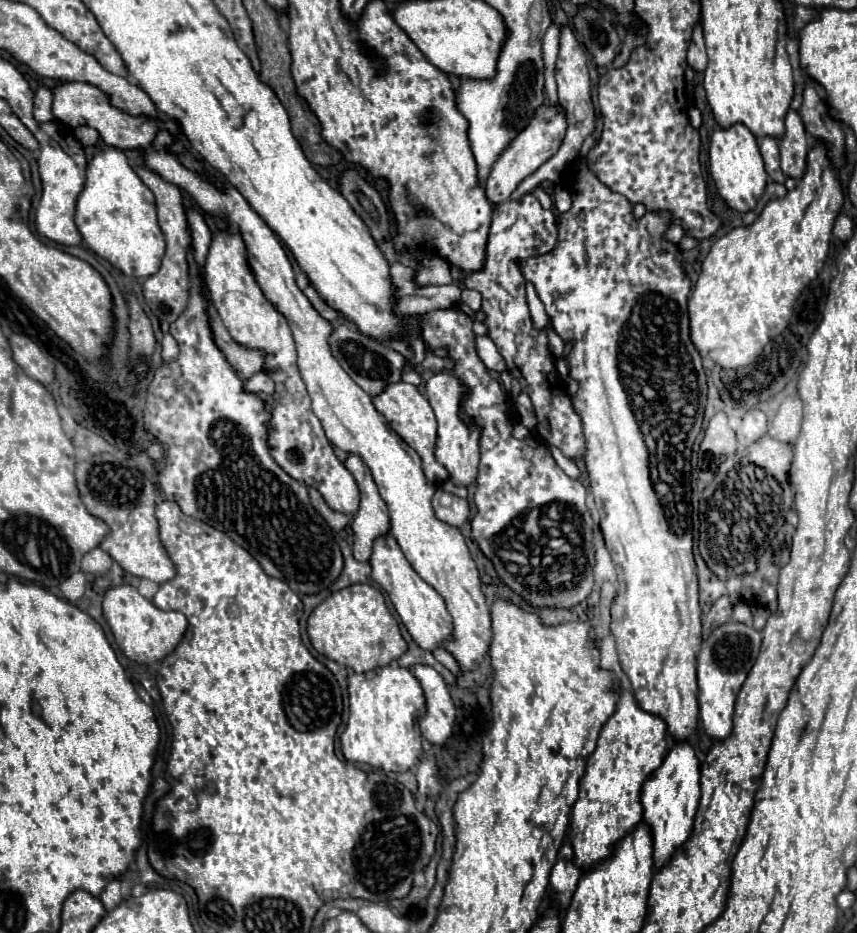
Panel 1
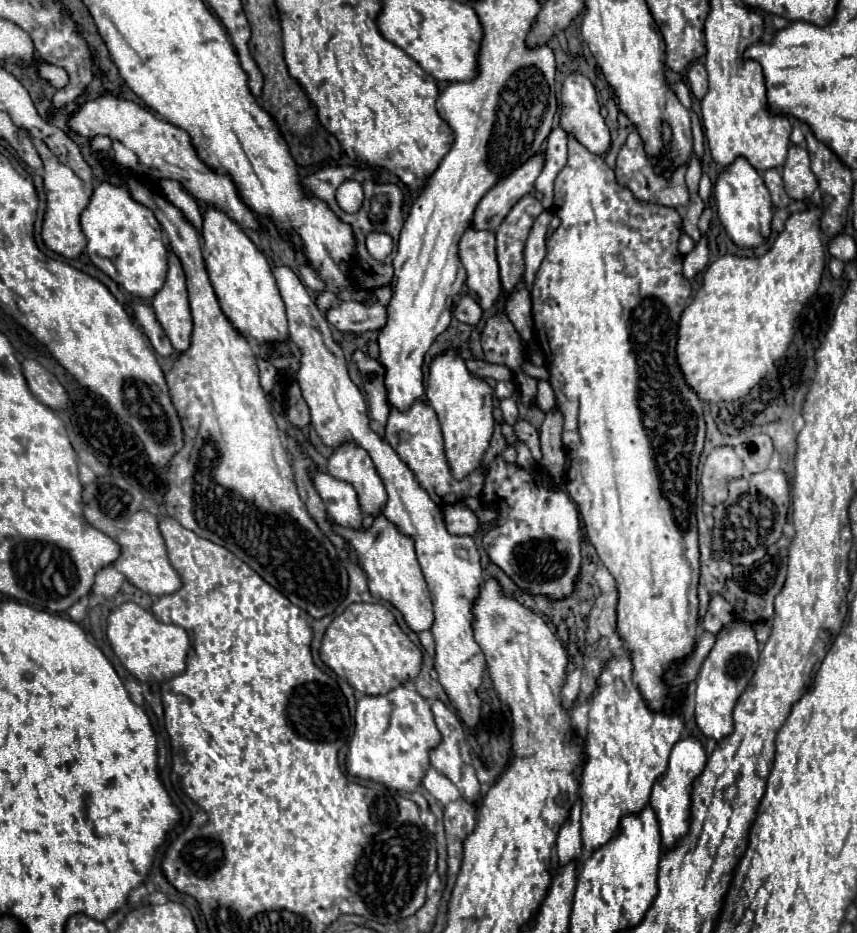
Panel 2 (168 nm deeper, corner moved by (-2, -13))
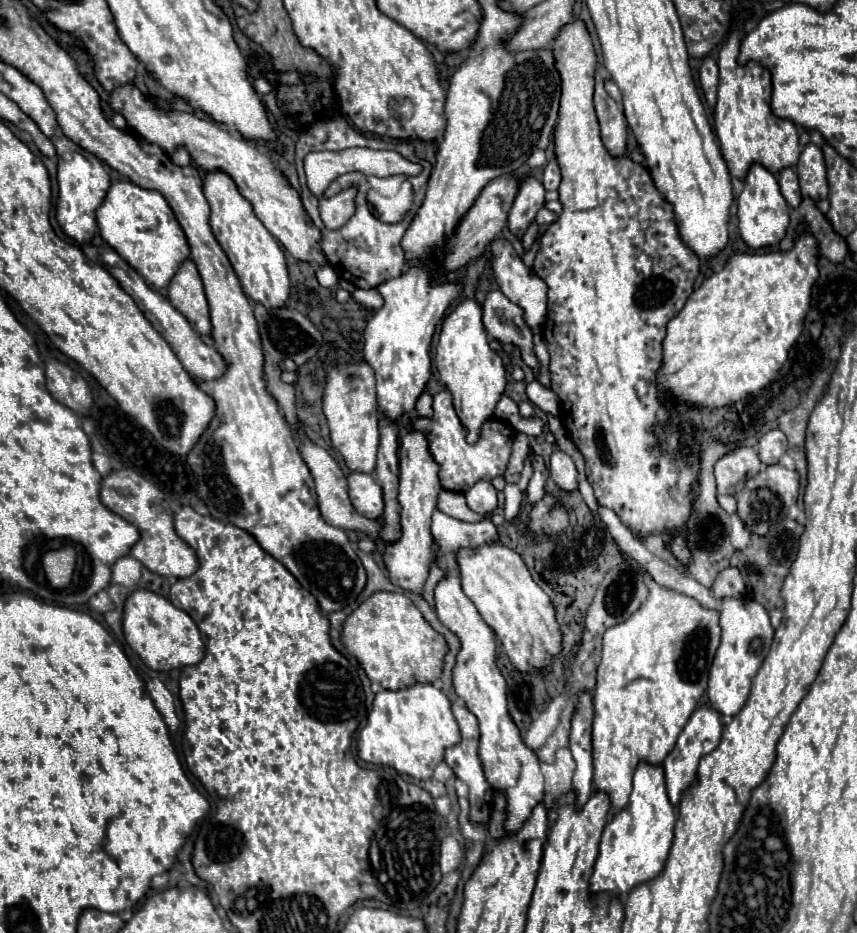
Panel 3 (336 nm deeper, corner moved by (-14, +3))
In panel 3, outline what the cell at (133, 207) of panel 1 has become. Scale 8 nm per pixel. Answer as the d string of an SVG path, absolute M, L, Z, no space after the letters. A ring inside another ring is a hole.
M118 180L108 188L102 206L96 210L96 222L102 238L146 280L152 288L164 288L190 256L188 240L164 196L156 190L144 190L130 180Z

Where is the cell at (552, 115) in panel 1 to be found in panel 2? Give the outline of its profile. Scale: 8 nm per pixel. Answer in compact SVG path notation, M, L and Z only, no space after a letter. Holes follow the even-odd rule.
M536 154L526 164L522 164L518 170L514 170L508 178L500 180L476 206L472 228L494 232L502 224L510 208L522 196L534 190L534 180L542 172L542 166L544 166L544 154Z

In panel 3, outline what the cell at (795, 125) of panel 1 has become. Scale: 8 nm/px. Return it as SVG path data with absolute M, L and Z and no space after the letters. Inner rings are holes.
M806 144L800 160L796 164L796 174L800 180L802 196L810 196L814 200L828 196L828 182L826 182L826 164L822 150L816 144Z

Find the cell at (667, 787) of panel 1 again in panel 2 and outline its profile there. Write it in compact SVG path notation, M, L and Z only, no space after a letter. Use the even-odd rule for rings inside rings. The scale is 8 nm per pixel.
M684 738L678 740L670 752L670 764L668 770L656 780L652 794L650 794L650 806L656 812L658 824L660 824L660 834L662 834L662 844L664 848L672 848L676 840L686 836L688 824L690 824L690 794L692 794L692 782L694 778L704 770L706 766L706 752L704 746L698 738Z

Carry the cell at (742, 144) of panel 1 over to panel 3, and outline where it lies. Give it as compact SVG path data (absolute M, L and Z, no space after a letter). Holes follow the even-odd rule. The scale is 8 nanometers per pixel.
M752 164L746 178L744 178L744 190L736 198L738 204L738 228L740 236L750 248L764 248L770 244L778 244L786 232L786 226L790 222L788 218L788 204L780 192L776 176L766 170L762 164Z

